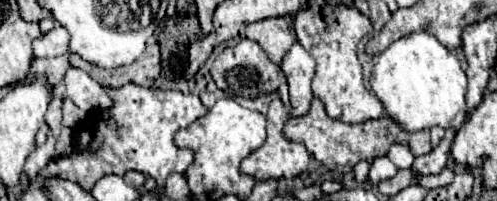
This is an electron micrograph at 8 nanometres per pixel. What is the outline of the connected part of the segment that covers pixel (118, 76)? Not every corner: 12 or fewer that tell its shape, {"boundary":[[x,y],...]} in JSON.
{"boundary":[[159,44],[113,70],[71,54],[71,66],[85,70],[101,86],[127,82],[151,88],[161,74]]}

